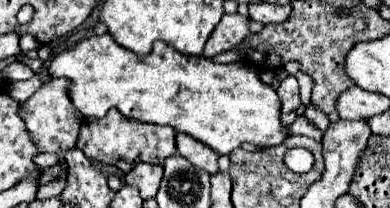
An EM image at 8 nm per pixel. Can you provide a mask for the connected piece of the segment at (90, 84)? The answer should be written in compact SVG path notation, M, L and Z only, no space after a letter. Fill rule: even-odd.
M104 34L90 36L78 42L74 48L58 52L48 66L48 74L52 78L62 76L70 80L68 96L86 118L102 118L110 108L118 108L120 114L124 114L126 118L148 124L164 124L172 126L176 132L186 132L214 148L218 154L230 154L244 142L256 144L258 148L270 148L286 140L288 130L280 124L278 94L272 86L262 84L256 70L248 64L216 64L204 56L186 56L180 54L174 46L160 40L152 46L152 52L148 56L138 56L114 44L114 38L110 34Z

